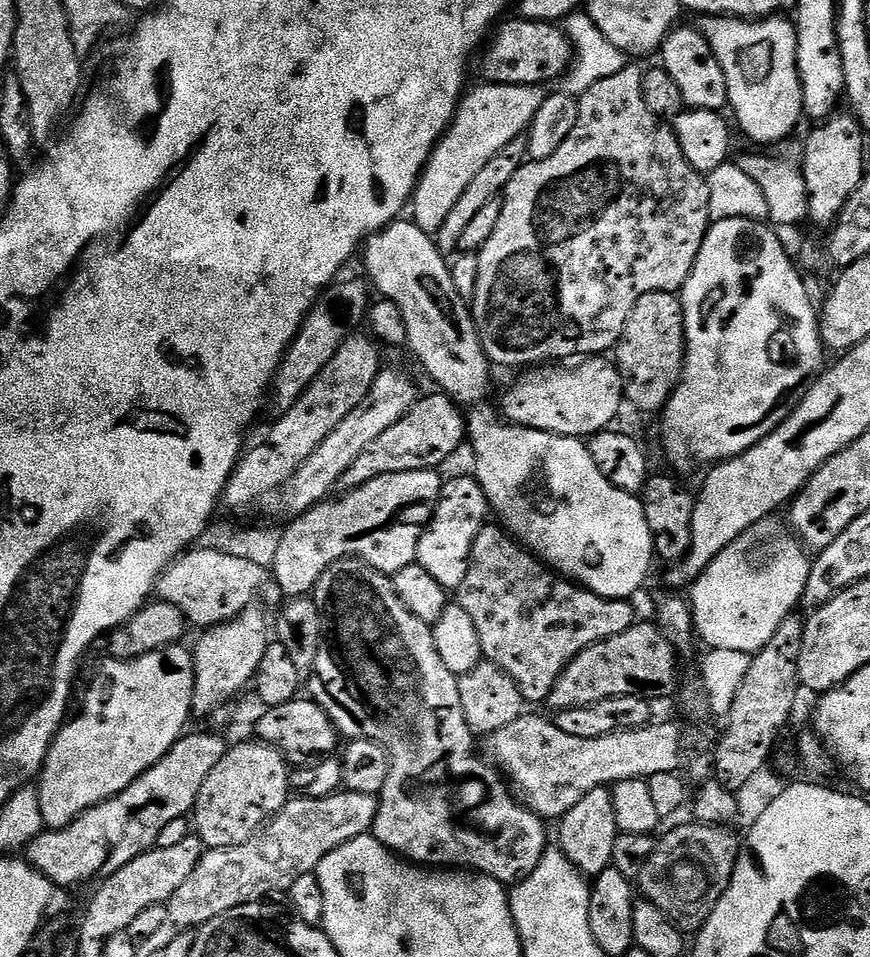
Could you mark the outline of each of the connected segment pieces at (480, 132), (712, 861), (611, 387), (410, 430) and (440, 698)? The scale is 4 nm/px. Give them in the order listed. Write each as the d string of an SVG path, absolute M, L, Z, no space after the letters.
M517 84L479 85L461 99L456 116L452 120L448 131L444 133L440 143L432 150L432 157L428 160L424 173L416 184L416 192L410 201L410 216L422 231L434 234L439 230L450 210L454 210L458 200L470 186L472 179L502 150L502 146L510 146L514 138L524 136L532 120L538 114L546 95L540 86L523 88Z
M687 823L670 829L664 837L661 835L657 839L654 854L650 854L650 862L646 862L642 869L638 888L643 899L658 906L677 928L698 930L710 918L712 907L730 886L742 840L728 826Z
M588 358L577 364L580 364L577 368L544 366L539 370L525 371L524 380L518 381L504 396L503 419L519 428L533 428L555 436L591 438L598 432L611 429L620 407L626 404L624 377L608 358Z
M447 394L436 395L440 396L421 395L415 406L405 416L398 418L398 422L394 422L394 426L390 426L390 430L384 431L375 442L370 442L370 446L366 446L366 450L362 450L359 458L346 469L346 474L342 474L338 485L341 493L358 490L362 486L366 486L366 482L374 482L374 478L382 478L391 472L401 470L427 472L439 469L441 467L439 464L446 463L463 444L465 447L466 416L461 405L457 404L455 399Z
M339 560L331 564L316 583L314 599L320 605L320 613L324 616L324 641L318 650L314 673L315 679L320 679L320 684L313 686L310 692L311 699L315 700L318 706L322 706L322 710L326 710L341 737L348 740L373 740L381 744L388 755L388 777L386 786L378 797L380 809L374 825L376 840L386 845L397 856L417 866L443 866L448 870L481 872L483 876L494 878L505 886L518 884L521 880L530 878L530 874L534 874L534 866L542 862L542 854L550 846L548 832L544 829L545 821L517 799L509 781L487 759L484 761L476 757L477 737L466 722L466 714L462 714L462 702L458 694L460 681L457 676L450 674L450 670L446 670L442 658L438 658L430 625L414 618L414 614L410 614L410 610L402 606L391 579L385 573L374 570L365 560Z

